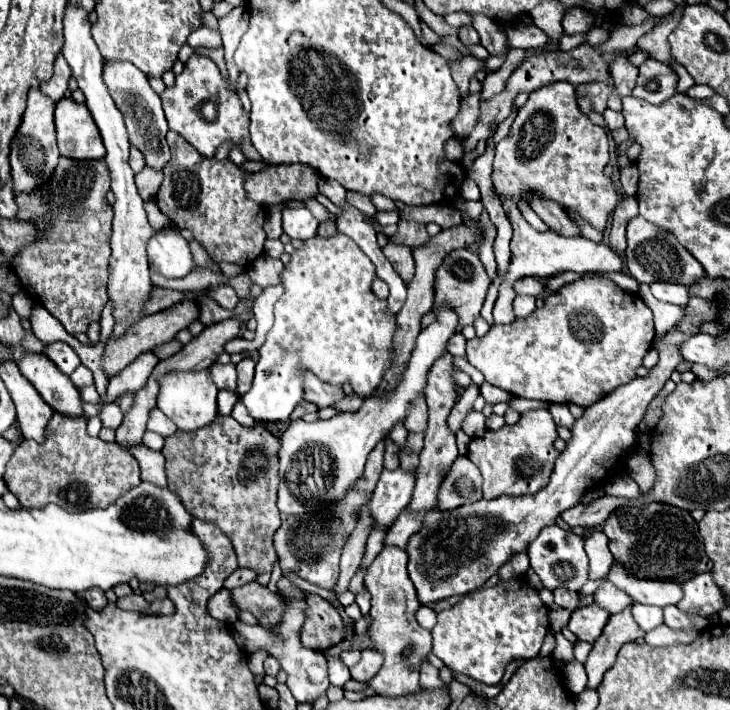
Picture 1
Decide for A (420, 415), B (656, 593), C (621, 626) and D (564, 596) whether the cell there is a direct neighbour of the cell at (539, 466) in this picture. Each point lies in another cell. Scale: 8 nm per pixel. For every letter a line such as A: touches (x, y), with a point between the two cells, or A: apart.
A: apart
B: apart
C: apart
D: apart

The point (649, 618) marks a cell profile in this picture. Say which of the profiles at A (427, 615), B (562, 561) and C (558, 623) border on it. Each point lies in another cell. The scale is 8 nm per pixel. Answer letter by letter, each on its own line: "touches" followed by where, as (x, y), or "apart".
A: apart
B: apart
C: apart

